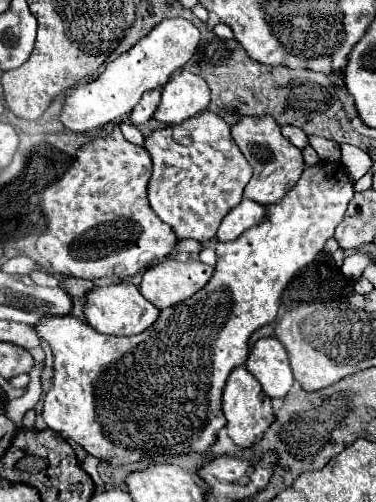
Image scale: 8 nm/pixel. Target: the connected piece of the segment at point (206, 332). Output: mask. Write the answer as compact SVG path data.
M341 163L307 167L283 201L267 207L263 223L247 229L233 243L217 243L217 267L211 281L189 301L161 309L157 321L139 335L103 335L73 315L45 317L35 329L41 339L49 341L55 357L53 385L45 395L41 411L47 427L113 467L137 463L153 455L209 453L219 429L225 425L221 395L231 369L247 361L253 331L277 319L281 293L289 279L301 267L311 265L325 241L333 237L353 193L353 183Z

